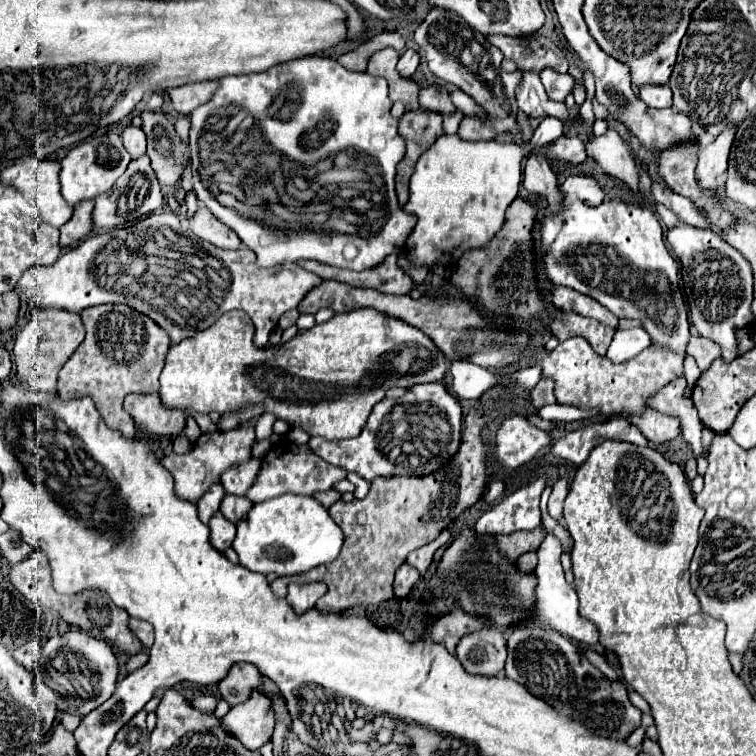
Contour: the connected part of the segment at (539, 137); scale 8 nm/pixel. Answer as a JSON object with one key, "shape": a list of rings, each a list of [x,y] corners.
{"shape":[[[543,118],[539,128],[535,130],[533,138],[527,142],[527,146],[511,146],[501,142],[467,142],[455,136],[441,136],[417,162],[415,174],[409,182],[409,202],[403,206],[405,212],[411,212],[417,216],[417,226],[411,232],[411,238],[407,240],[407,258],[415,264],[433,268],[435,264],[447,264],[453,266],[463,252],[485,246],[495,232],[505,222],[505,210],[515,200],[519,184],[521,184],[521,160],[527,150],[535,150],[539,146],[555,142],[563,134],[563,122],[559,118]]]}

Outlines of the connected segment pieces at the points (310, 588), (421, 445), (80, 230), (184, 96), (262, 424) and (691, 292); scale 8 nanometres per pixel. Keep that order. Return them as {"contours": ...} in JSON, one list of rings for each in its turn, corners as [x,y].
{"contours":[[[[311,582],[311,584],[291,584],[287,600],[293,606],[297,614],[305,614],[315,606],[315,602],[327,592],[327,586],[323,582]]],[[[417,384],[397,400],[381,400],[357,438],[311,438],[311,450],[325,462],[357,472],[371,482],[377,476],[423,476],[443,466],[459,448],[463,412],[457,398],[441,384]]],[[[83,200],[75,206],[75,212],[67,224],[61,226],[61,248],[71,248],[83,238],[87,238],[93,230],[93,200]]],[[[211,80],[211,82],[193,82],[193,84],[179,86],[179,88],[171,88],[167,94],[173,102],[173,108],[179,114],[189,116],[191,110],[201,106],[203,102],[209,102],[215,90],[217,90],[217,82]]],[[[263,414],[259,420],[257,420],[257,440],[263,440],[263,438],[269,438],[273,434],[273,424],[275,424],[277,418],[273,418],[273,414]]],[[[679,222],[667,232],[667,242],[681,262],[681,280],[691,324],[703,338],[717,342],[723,358],[731,362],[737,350],[735,332],[755,324],[751,318],[753,272],[749,262],[711,228],[693,228]]]]}

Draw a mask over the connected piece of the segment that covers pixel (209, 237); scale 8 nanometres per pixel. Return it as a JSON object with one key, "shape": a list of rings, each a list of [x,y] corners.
{"shape":[[[199,204],[199,210],[189,218],[189,230],[217,248],[241,248],[239,236],[229,226],[223,226],[203,204]]]}

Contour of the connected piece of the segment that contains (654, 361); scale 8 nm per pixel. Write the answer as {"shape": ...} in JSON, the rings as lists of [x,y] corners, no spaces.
{"shape":[[[569,338],[561,342],[553,352],[537,350],[537,362],[543,364],[543,376],[555,380],[555,396],[559,404],[577,408],[601,408],[601,416],[613,412],[643,412],[645,400],[671,380],[683,376],[683,354],[669,350],[667,346],[649,346],[639,356],[613,364],[609,358],[595,354],[585,338]]]}

